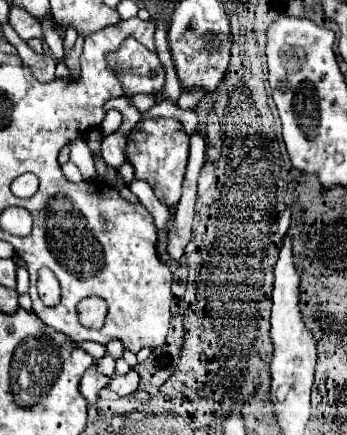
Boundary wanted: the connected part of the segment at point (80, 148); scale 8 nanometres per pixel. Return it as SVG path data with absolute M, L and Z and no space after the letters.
M75 139L69 143L69 149L71 149L71 161L79 167L79 171L83 173L83 181L91 181L91 179L97 179L97 173L95 173L95 165L93 165L93 153L91 149L87 147L85 139Z

